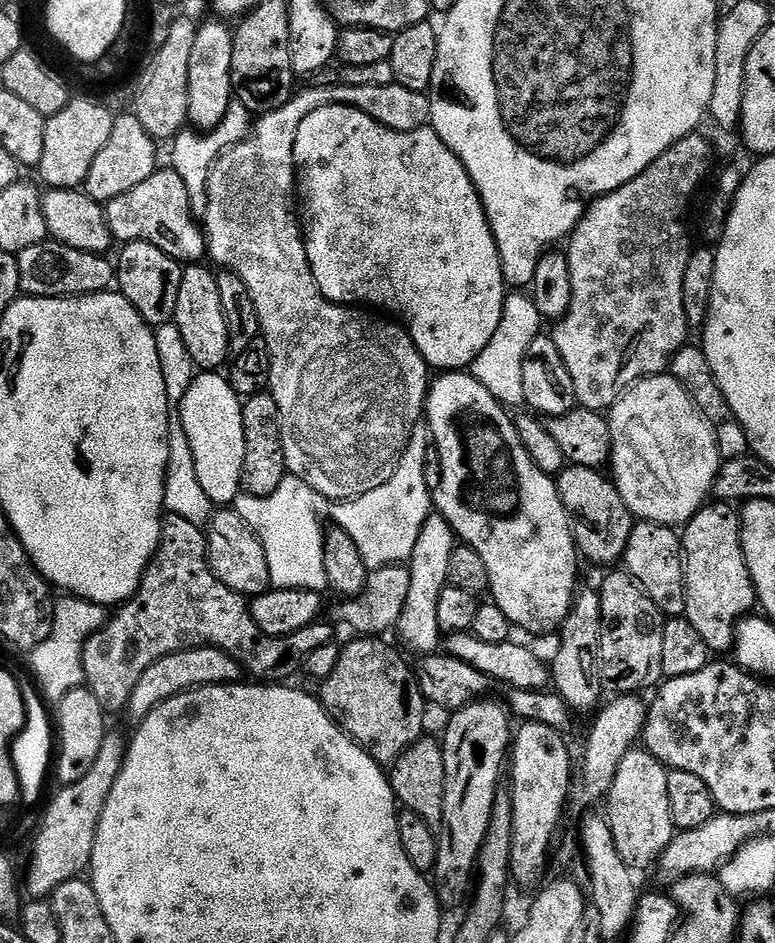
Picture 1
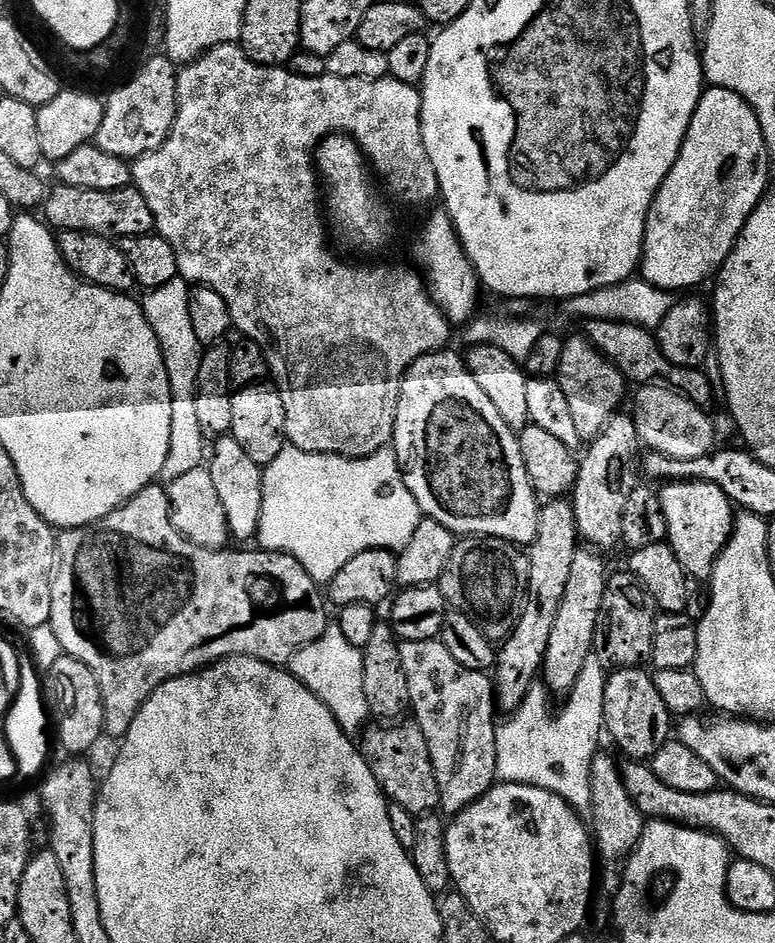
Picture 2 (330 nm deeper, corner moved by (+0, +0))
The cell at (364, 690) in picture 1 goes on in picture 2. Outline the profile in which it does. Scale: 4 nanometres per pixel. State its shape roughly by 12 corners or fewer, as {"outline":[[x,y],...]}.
{"outline":[[414,722],[369,727],[362,751],[389,801],[440,807],[430,746]]}

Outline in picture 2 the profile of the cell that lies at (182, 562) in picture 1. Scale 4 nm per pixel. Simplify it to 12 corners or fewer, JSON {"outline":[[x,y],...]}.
{"outline":[[147,484],[56,542],[50,623],[124,737],[168,680],[330,626],[284,552]]}

